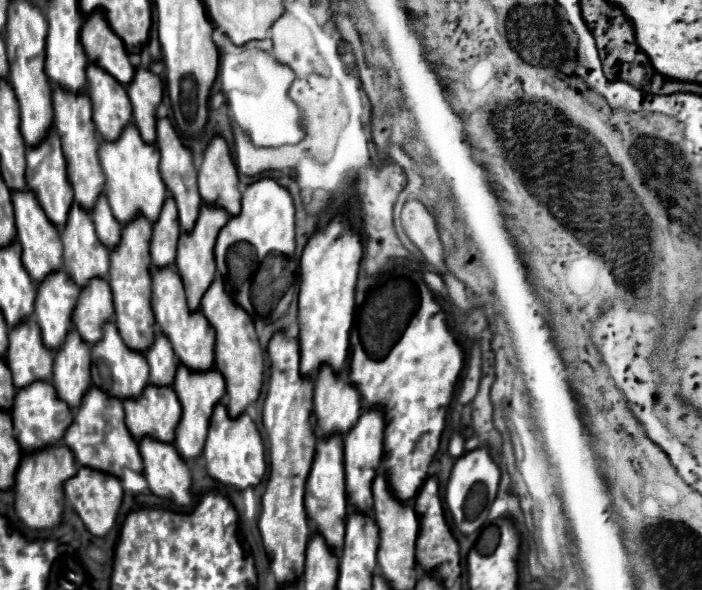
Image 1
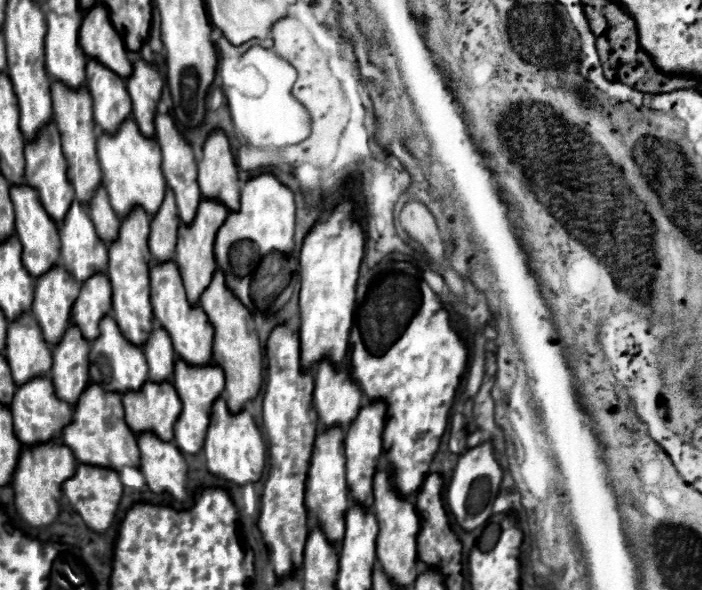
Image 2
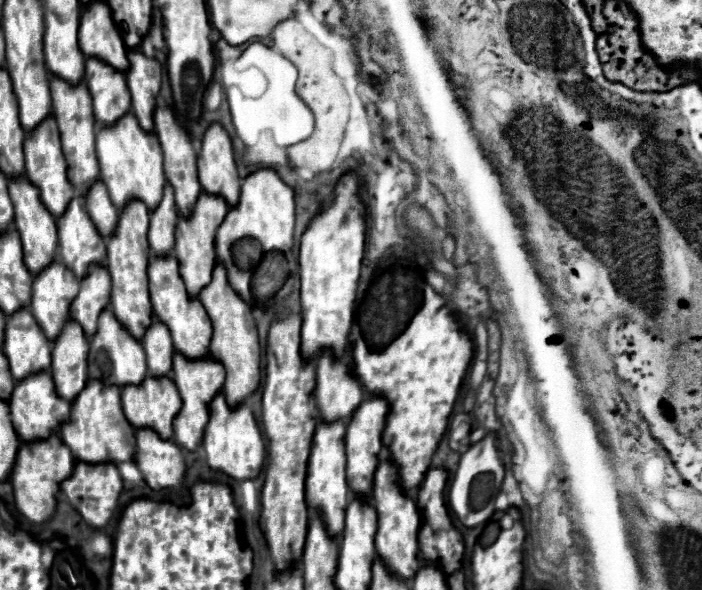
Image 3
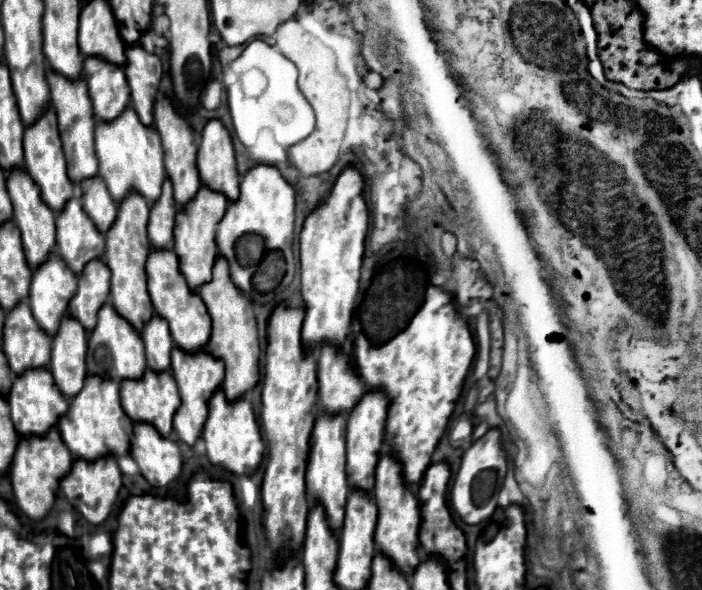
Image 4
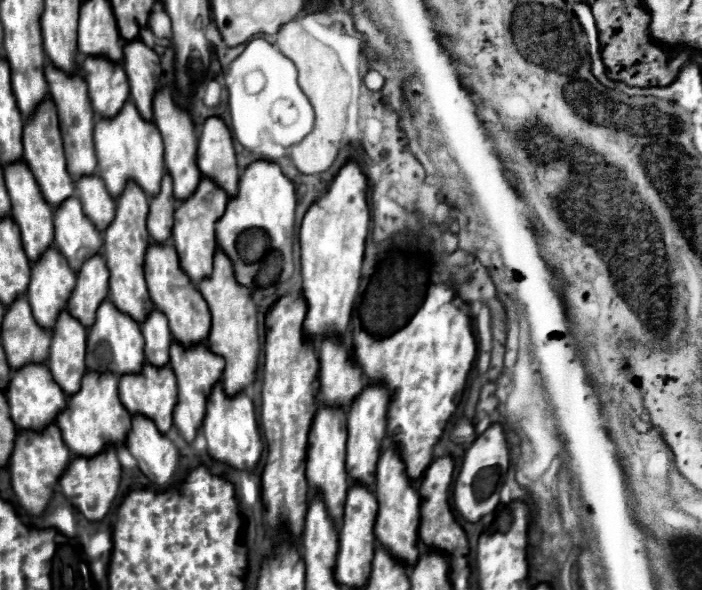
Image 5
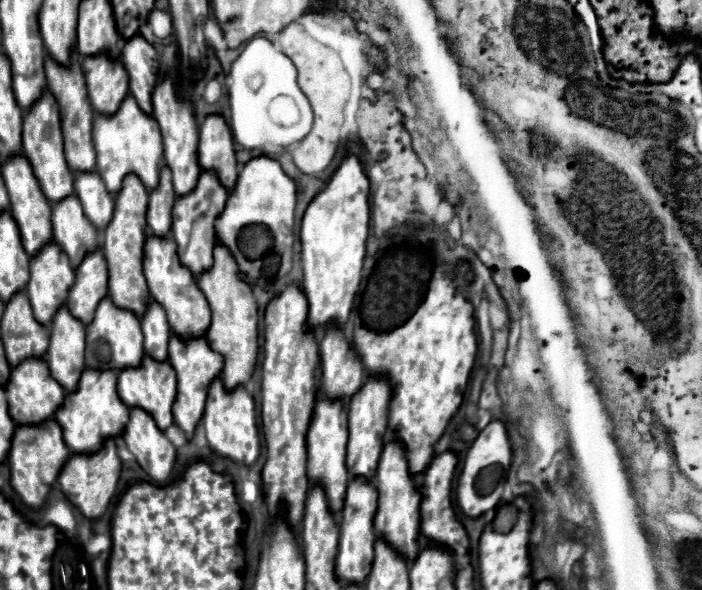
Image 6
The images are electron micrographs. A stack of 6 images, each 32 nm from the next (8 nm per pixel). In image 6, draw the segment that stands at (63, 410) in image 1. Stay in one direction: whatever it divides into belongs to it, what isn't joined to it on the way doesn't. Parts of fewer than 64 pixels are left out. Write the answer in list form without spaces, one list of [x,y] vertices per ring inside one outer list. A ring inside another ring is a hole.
[[[28,360],[28,364],[20,364],[20,368],[10,370],[6,400],[10,408],[10,416],[16,424],[38,424],[46,418],[52,418],[56,408],[64,400],[64,388],[50,376],[48,364],[44,360]]]

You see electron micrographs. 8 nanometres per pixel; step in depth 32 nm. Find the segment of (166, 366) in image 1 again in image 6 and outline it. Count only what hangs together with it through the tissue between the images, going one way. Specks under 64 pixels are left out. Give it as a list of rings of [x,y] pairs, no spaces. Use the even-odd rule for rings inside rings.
[[[154,298],[148,300],[148,312],[144,312],[144,320],[140,320],[140,328],[144,334],[144,350],[156,360],[168,358],[168,338],[170,326],[164,316],[164,308],[156,304]]]

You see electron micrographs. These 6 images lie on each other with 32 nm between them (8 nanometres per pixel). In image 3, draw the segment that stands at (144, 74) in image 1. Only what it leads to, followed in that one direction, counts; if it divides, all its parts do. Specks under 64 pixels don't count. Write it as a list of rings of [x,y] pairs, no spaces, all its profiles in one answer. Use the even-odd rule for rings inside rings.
[[[138,48],[128,50],[128,60],[130,68],[126,74],[126,82],[132,96],[132,112],[136,114],[144,130],[152,130],[156,96],[162,82],[162,66],[156,58],[144,56]]]

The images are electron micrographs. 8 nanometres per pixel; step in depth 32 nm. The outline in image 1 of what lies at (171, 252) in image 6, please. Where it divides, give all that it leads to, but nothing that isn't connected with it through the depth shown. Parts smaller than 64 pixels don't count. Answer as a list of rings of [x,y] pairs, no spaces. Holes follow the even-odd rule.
[[[176,266],[154,268],[152,270],[152,310],[156,326],[170,338],[176,358],[192,370],[208,370],[214,364],[214,328],[208,324],[206,316],[198,308],[196,312],[188,310],[186,294],[182,280],[176,272]]]

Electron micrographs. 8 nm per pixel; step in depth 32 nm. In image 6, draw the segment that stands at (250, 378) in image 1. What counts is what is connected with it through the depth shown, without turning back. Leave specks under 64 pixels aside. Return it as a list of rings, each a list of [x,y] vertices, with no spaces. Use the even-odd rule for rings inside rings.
[[[216,240],[214,264],[208,272],[202,272],[202,276],[198,278],[198,286],[204,292],[212,312],[206,336],[208,346],[214,352],[222,354],[224,358],[224,368],[220,374],[222,382],[228,390],[236,388],[238,384],[246,384],[258,358],[258,304],[252,286],[244,282],[244,276],[236,268],[232,252],[228,252],[228,248],[224,248],[218,240]]]

